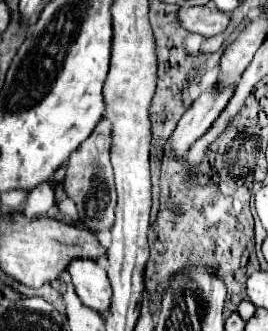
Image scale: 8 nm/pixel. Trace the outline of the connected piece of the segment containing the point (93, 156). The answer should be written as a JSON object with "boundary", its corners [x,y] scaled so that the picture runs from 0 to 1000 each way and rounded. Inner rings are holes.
{"boundary":[[[381,353],[343,396],[343,408],[261,468],[246,498],[239,577],[284,613],[299,668],[313,686],[358,704],[388,704],[418,692],[425,674],[425,619],[433,619],[433,565],[425,523],[410,492],[410,372]]]}

